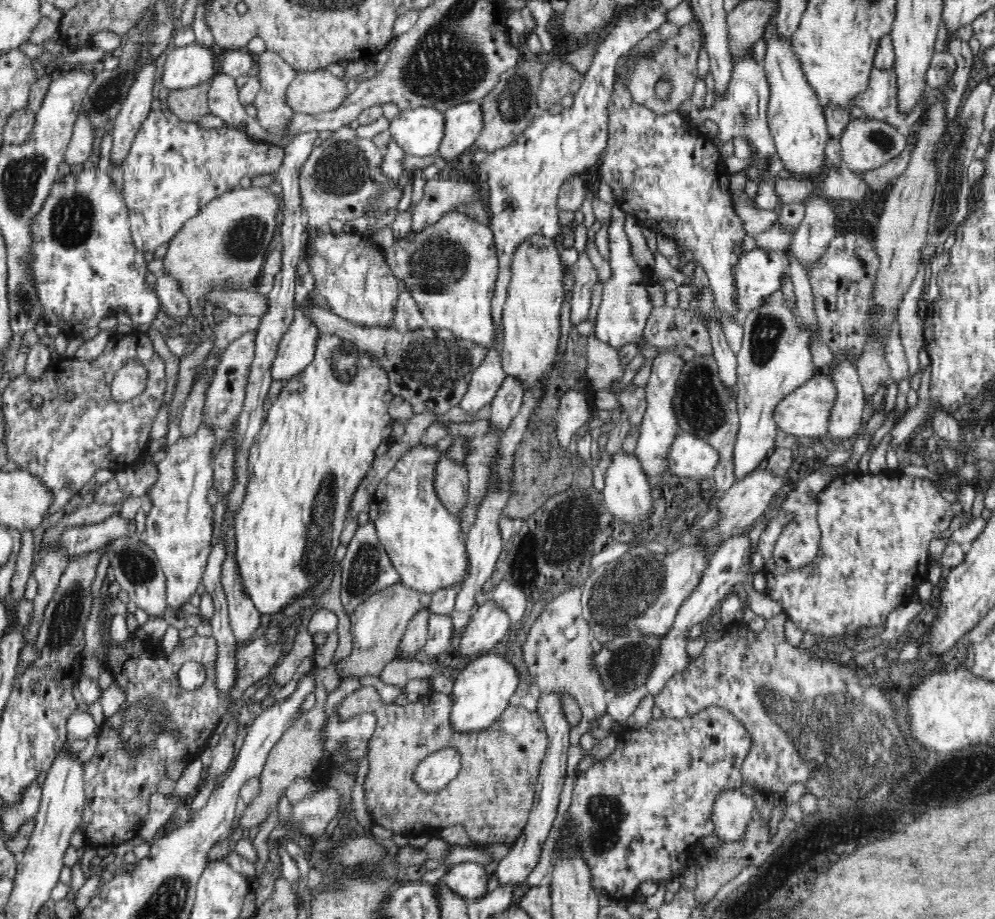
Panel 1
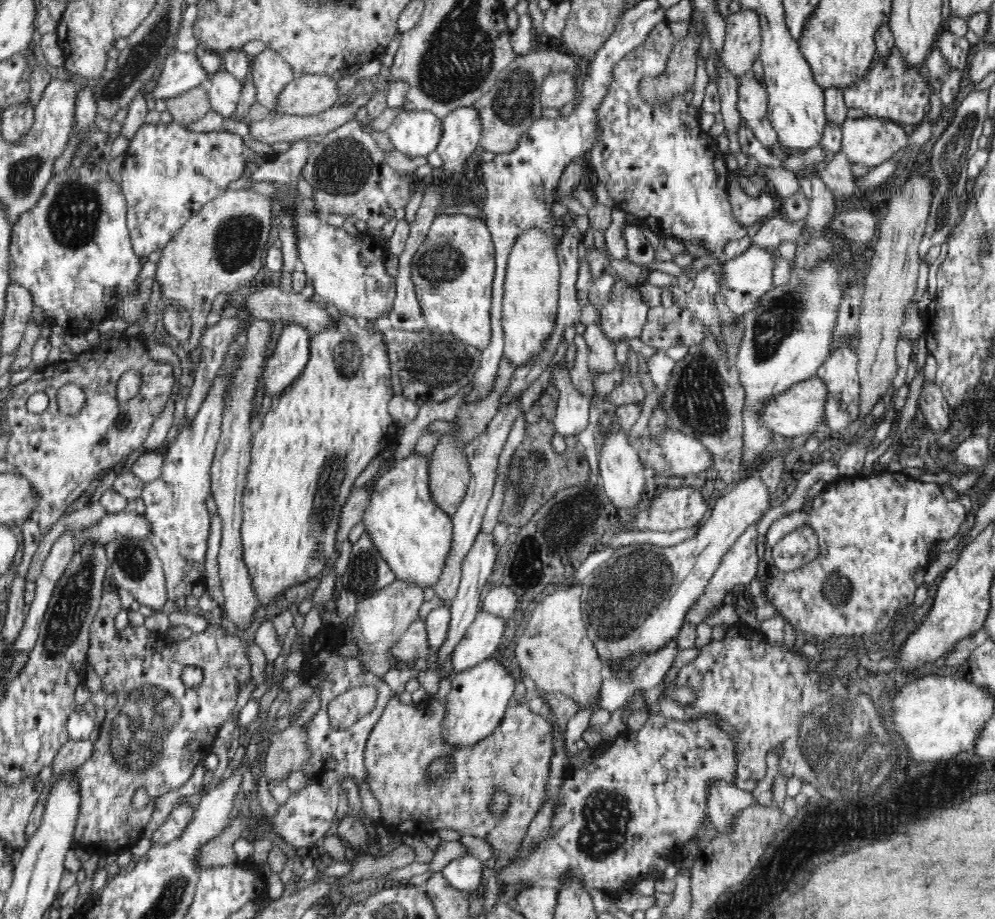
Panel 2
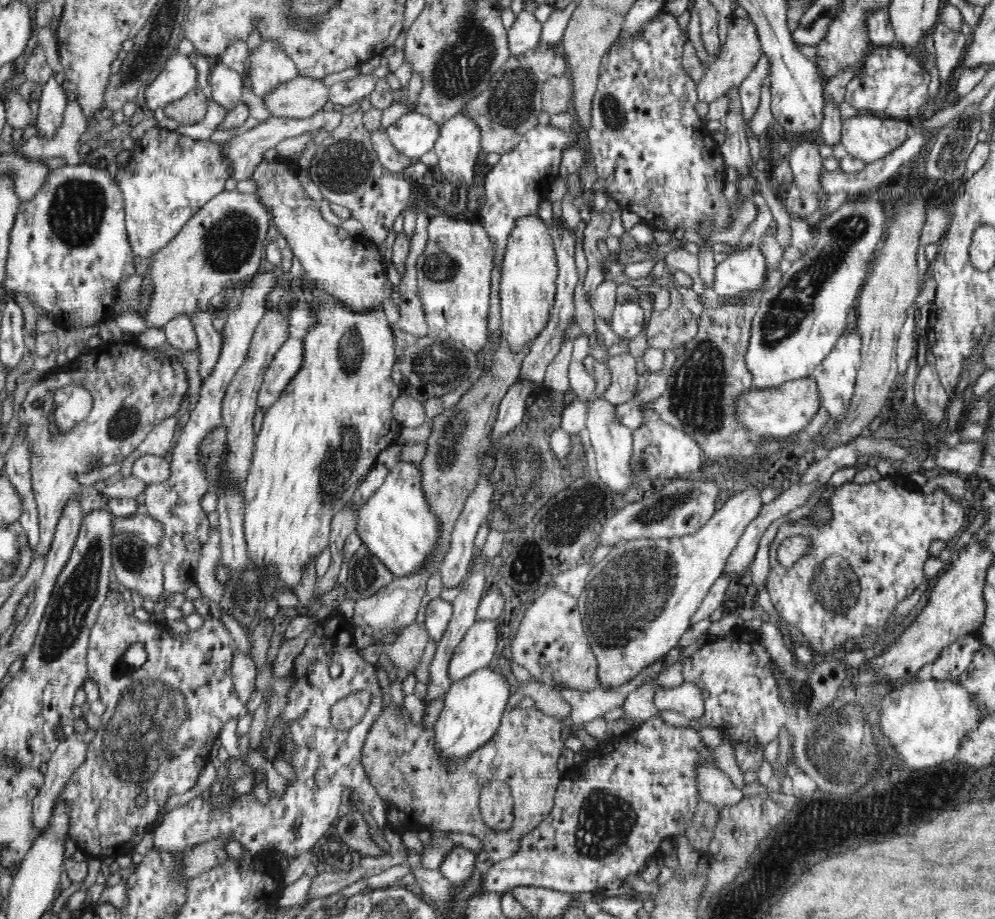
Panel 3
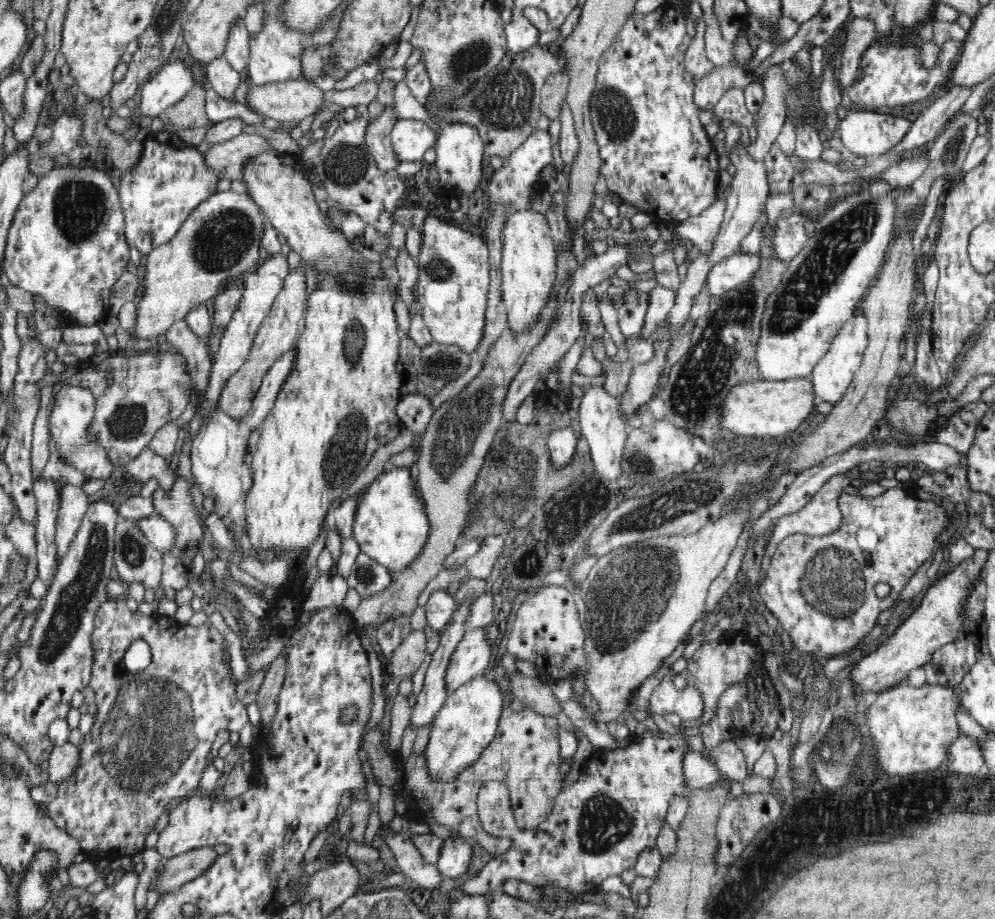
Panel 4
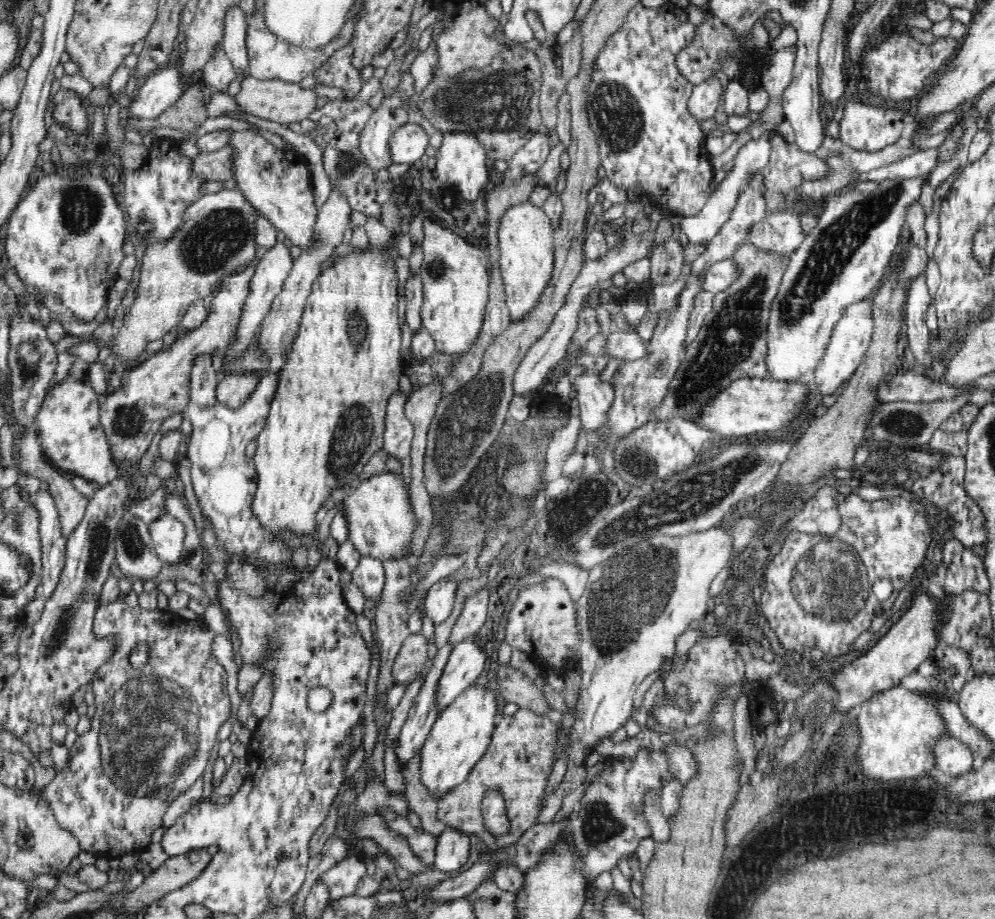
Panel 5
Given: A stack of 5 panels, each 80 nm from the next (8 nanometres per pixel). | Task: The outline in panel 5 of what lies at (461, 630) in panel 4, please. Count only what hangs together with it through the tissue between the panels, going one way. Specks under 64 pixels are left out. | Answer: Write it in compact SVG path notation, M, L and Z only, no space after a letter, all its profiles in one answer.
M446 643L437 650L432 667L426 674L421 689L409 709L395 749L400 772L403 772L409 765L410 759L420 752L438 718L436 692L438 692L438 682L444 672L452 648L452 643Z

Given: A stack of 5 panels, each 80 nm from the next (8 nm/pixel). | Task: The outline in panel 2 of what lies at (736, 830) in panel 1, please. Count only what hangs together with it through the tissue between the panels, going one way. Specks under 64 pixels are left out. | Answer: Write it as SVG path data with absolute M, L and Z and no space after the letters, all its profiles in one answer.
M716 780L708 786L707 816L717 832L728 834L732 830L736 814L754 802L751 792L742 791L723 780Z

